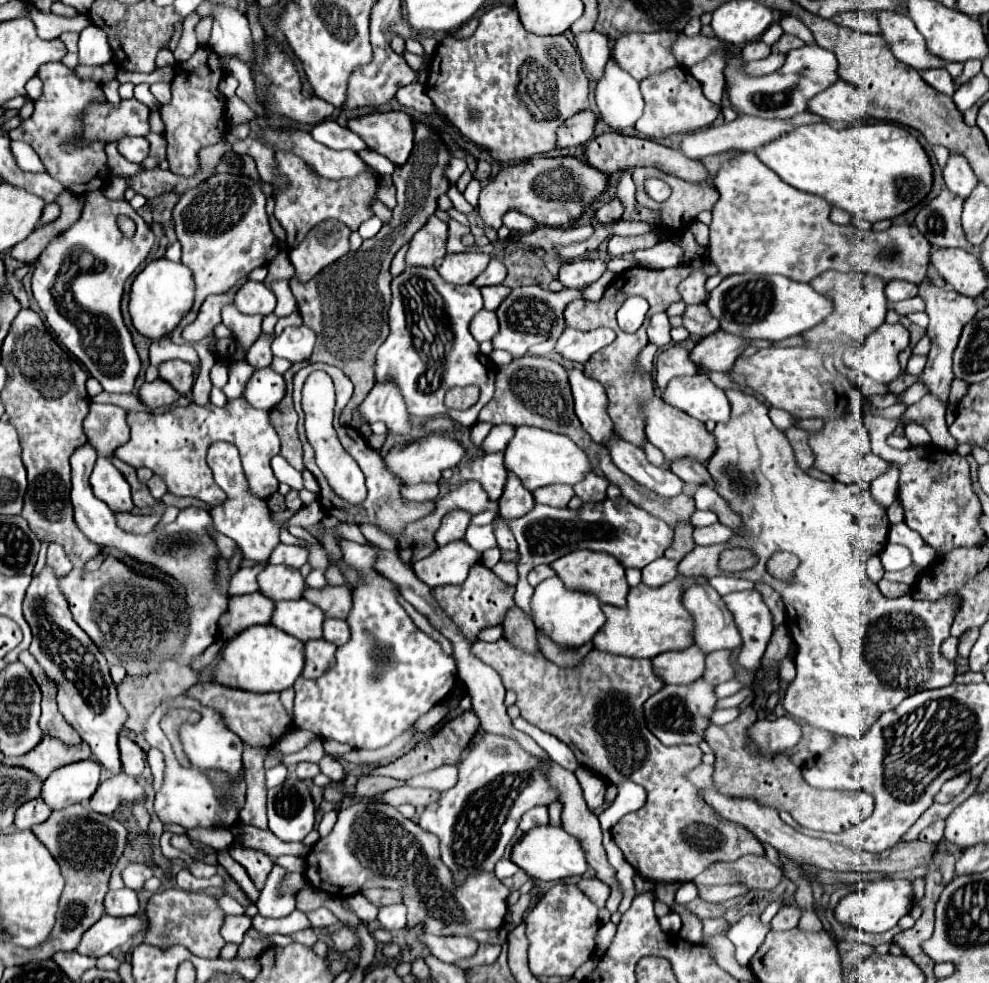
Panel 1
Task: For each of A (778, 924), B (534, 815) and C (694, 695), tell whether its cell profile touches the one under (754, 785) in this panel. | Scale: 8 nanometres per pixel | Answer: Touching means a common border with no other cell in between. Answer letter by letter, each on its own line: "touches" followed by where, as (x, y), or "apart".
A: apart
B: apart
C: touches (705, 732)

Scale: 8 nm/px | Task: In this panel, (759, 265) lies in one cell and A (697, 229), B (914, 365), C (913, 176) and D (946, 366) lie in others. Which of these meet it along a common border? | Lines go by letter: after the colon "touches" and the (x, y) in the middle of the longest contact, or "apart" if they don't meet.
A: touches (708, 236)
B: apart
C: touches (788, 183)
D: touches (924, 277)

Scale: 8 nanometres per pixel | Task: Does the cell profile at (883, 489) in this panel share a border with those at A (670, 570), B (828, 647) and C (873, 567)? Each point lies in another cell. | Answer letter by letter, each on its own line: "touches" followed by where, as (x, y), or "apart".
A: apart
B: touches (875, 498)
C: apart

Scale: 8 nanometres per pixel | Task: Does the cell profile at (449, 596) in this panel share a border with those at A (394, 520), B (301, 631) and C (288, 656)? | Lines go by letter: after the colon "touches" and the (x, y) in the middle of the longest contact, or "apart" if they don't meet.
A: apart
B: apart
C: apart

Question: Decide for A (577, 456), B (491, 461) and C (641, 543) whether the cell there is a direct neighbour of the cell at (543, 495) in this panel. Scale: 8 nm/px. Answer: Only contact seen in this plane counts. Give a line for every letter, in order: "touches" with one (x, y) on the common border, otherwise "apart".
A: touches (553, 484)
B: apart
C: touches (551, 505)

